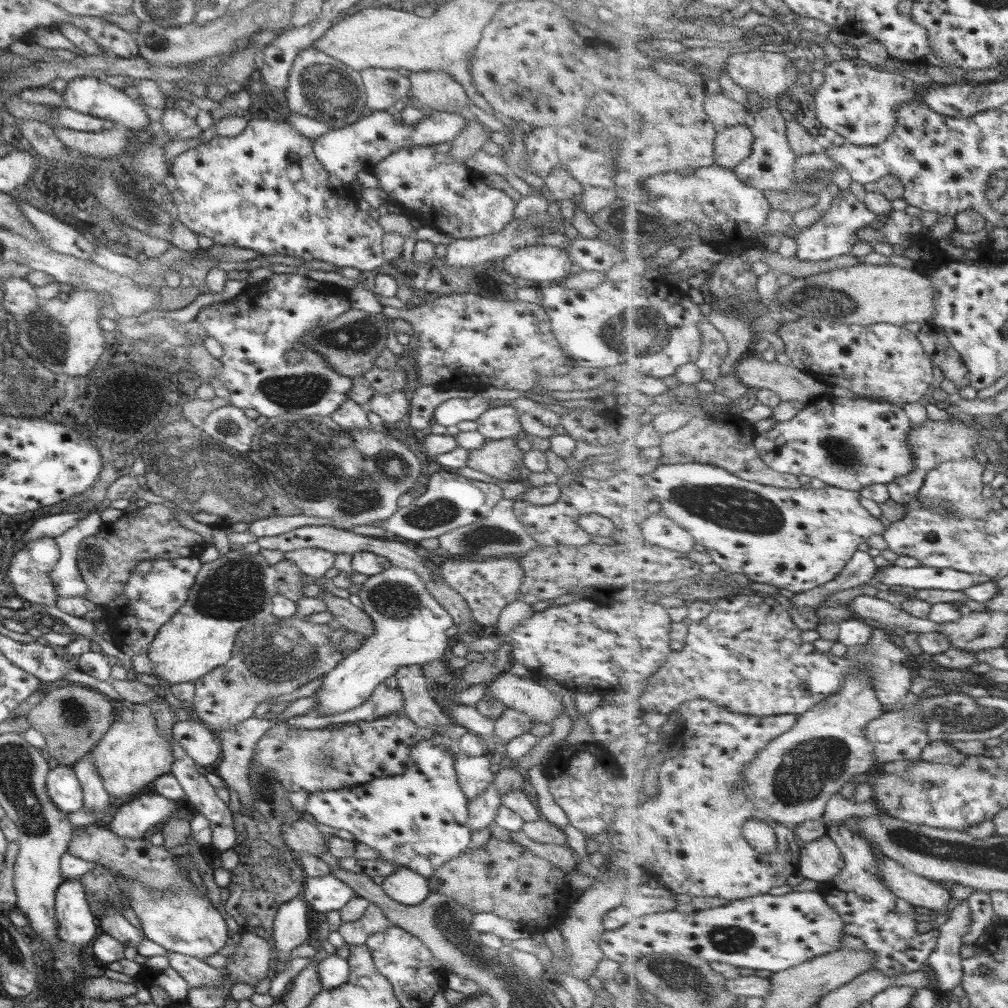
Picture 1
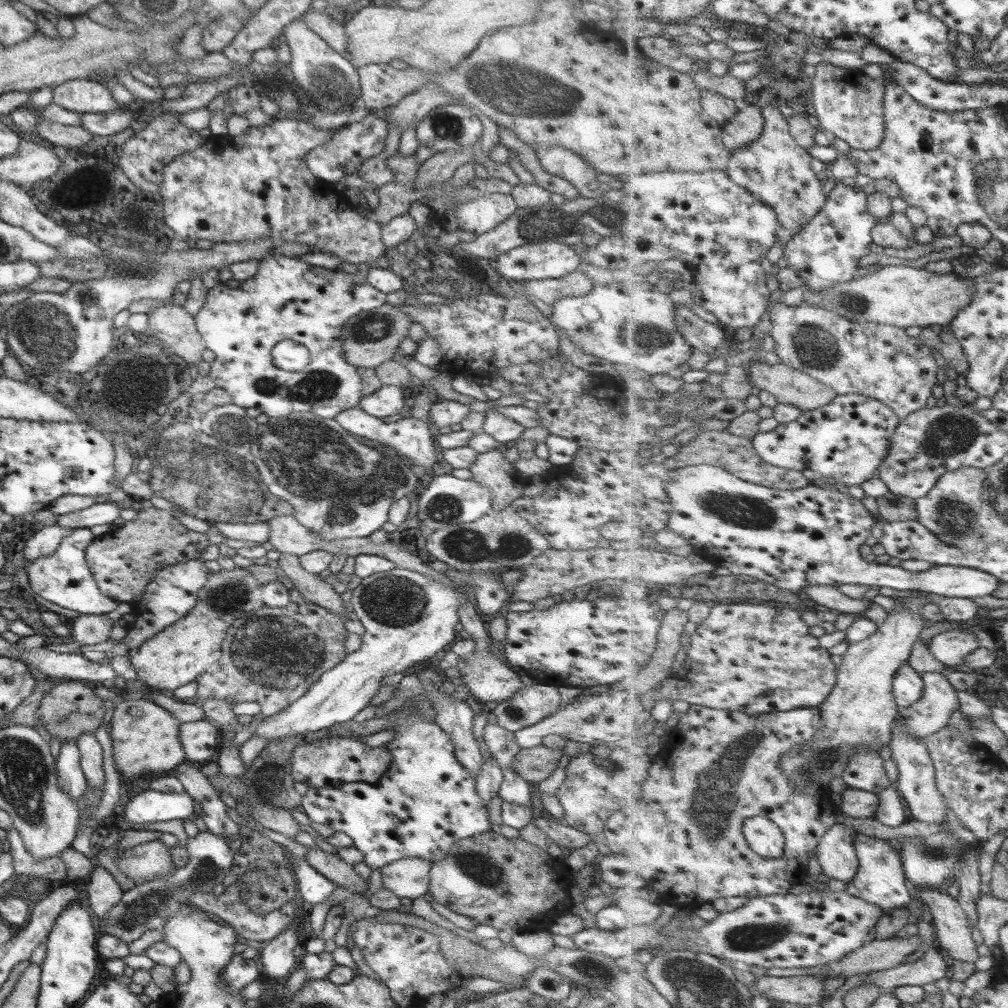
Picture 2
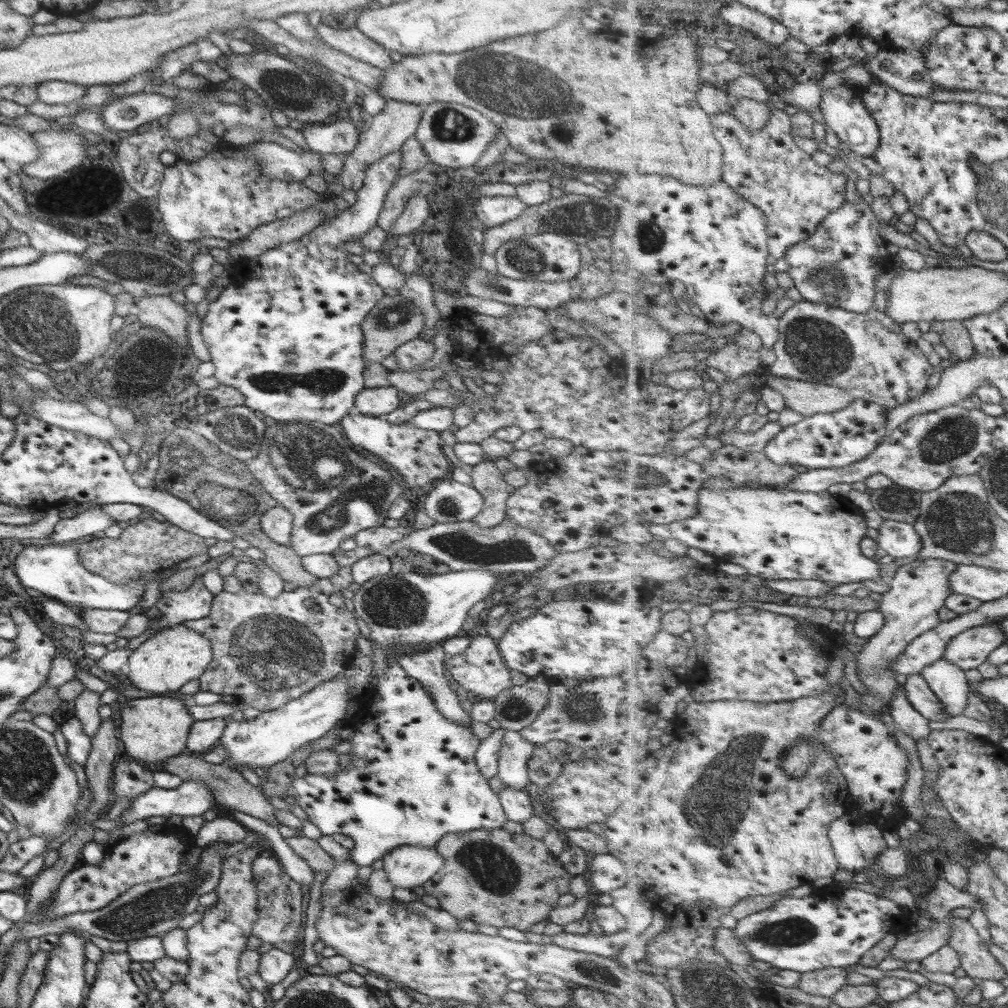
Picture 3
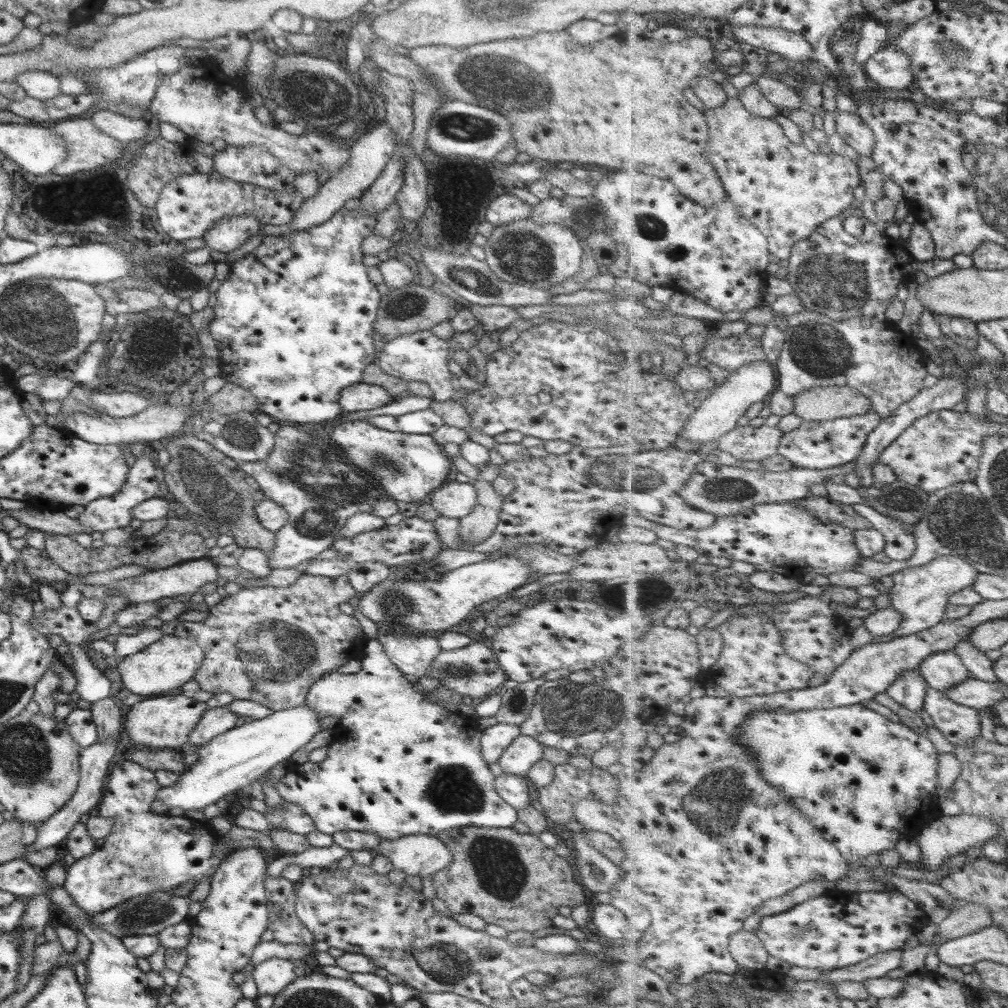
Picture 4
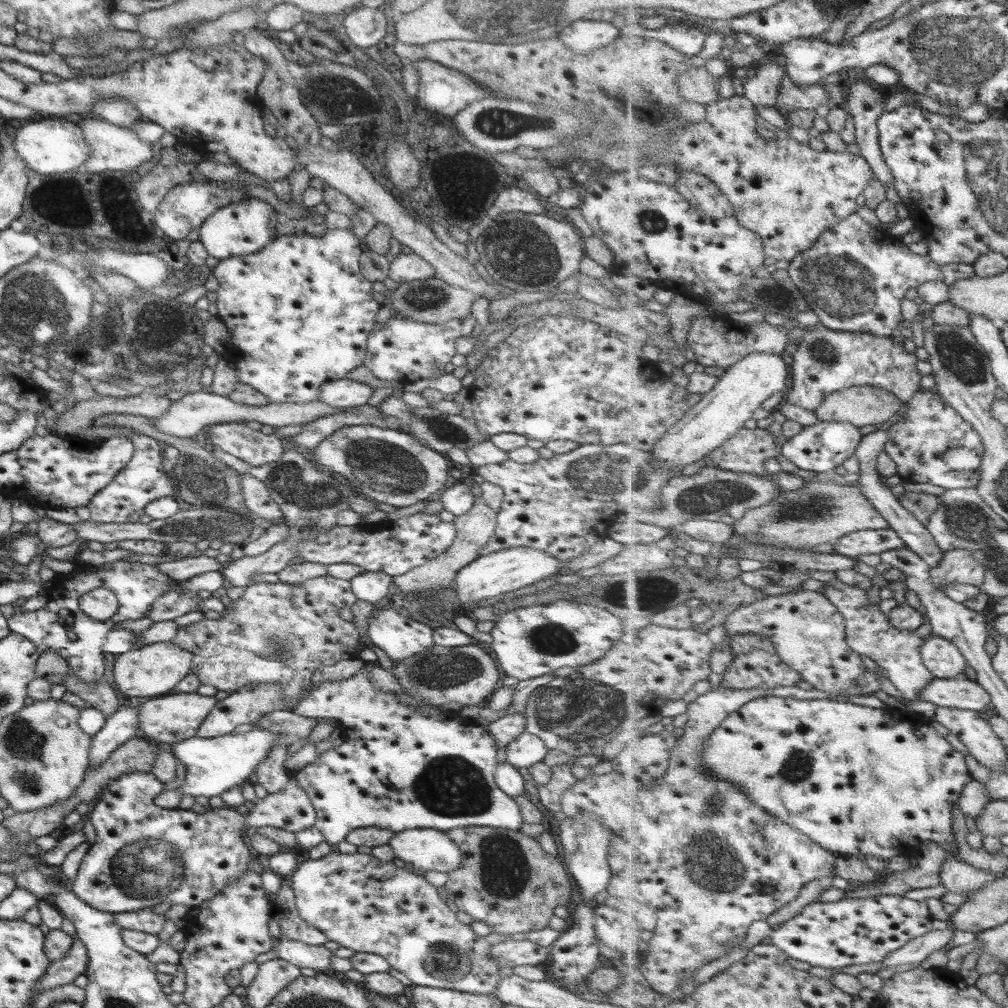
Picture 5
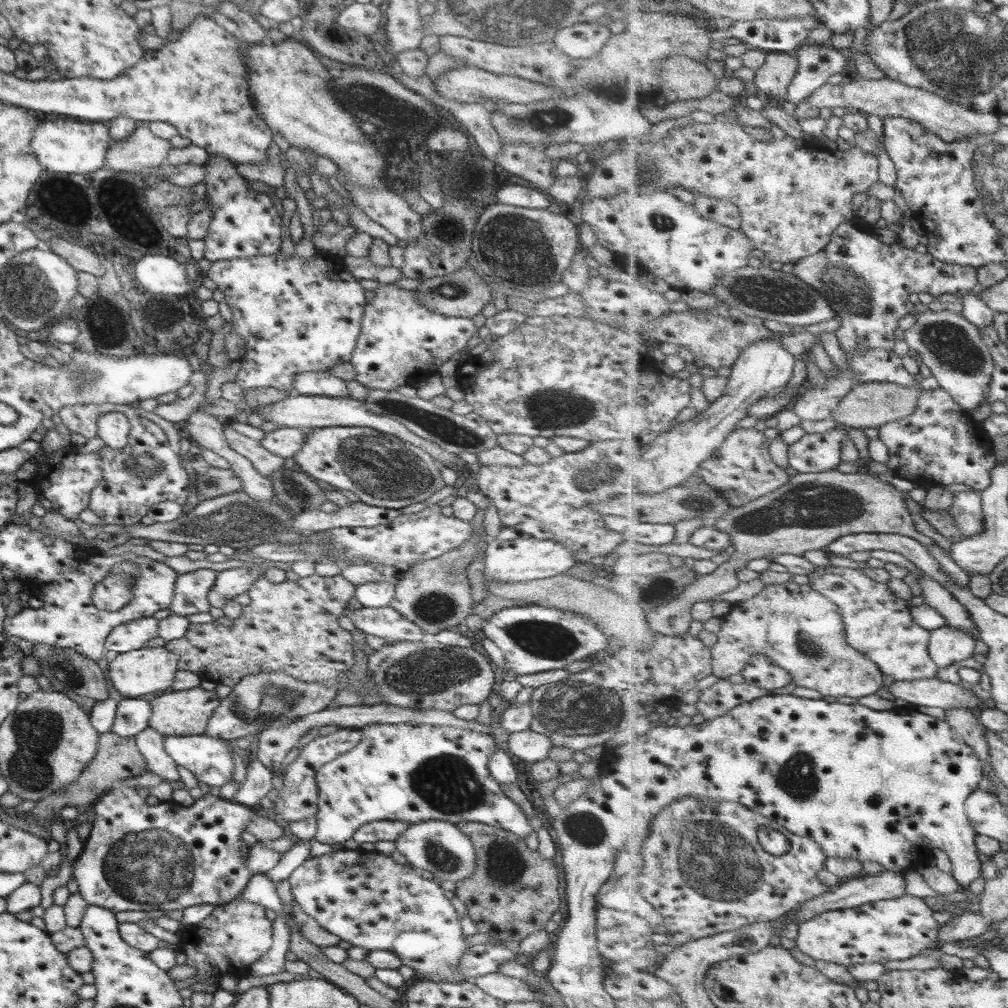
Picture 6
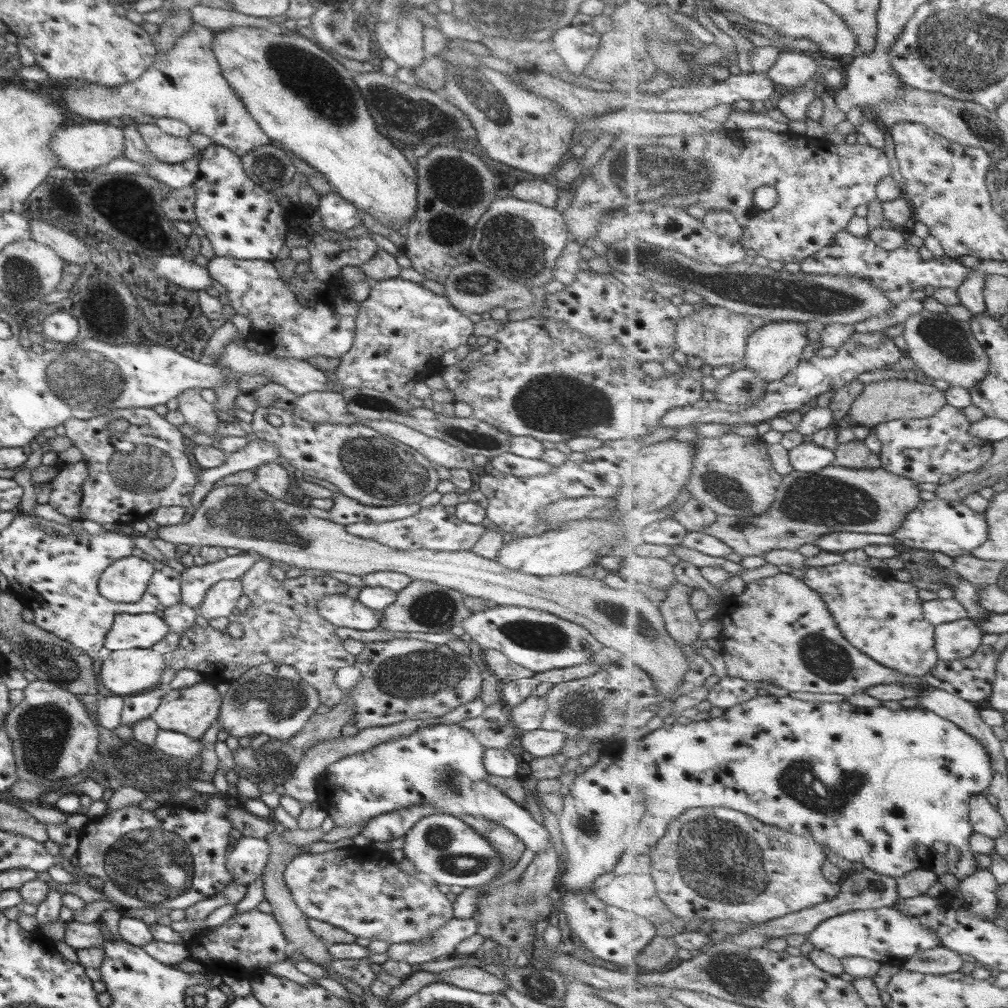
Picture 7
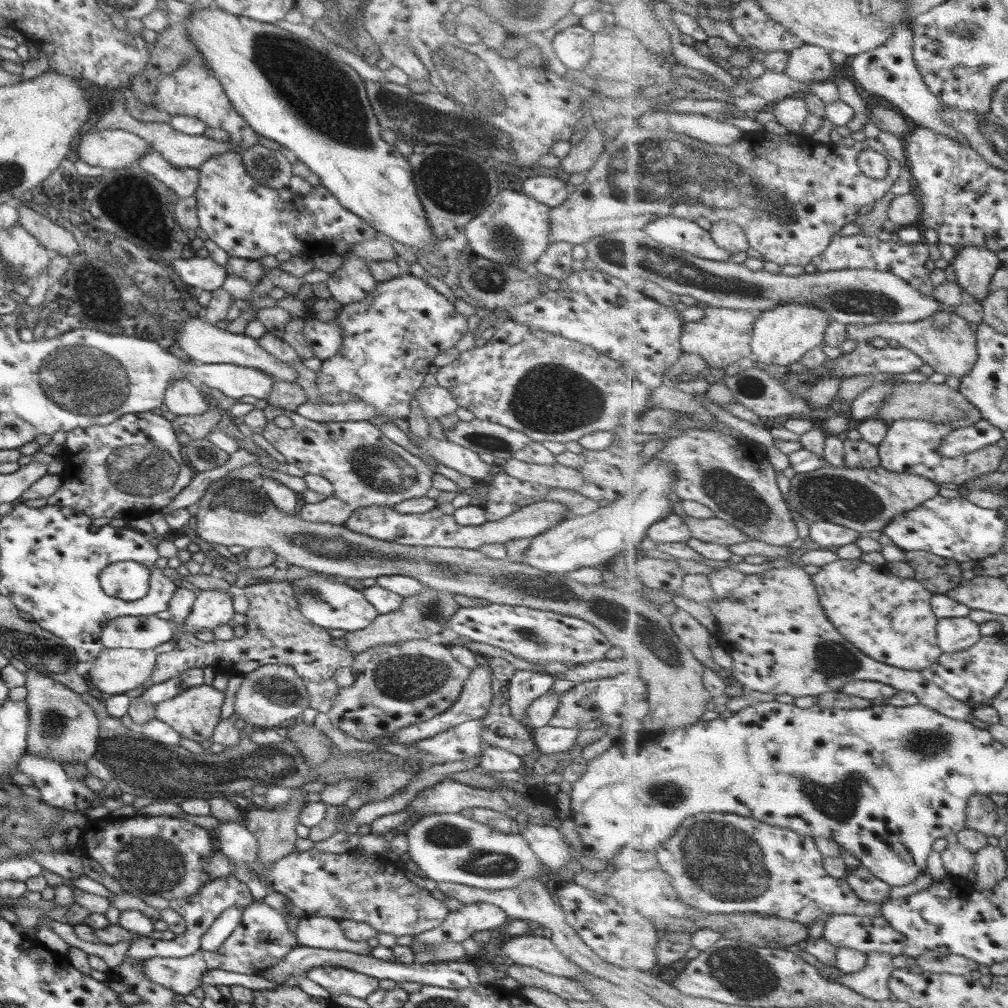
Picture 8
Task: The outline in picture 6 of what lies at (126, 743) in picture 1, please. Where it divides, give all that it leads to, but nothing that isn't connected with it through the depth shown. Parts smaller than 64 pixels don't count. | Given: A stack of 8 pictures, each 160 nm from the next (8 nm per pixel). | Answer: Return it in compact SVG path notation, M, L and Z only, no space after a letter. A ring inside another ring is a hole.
M200 686L189 688L189 690L167 691L167 694L149 696L148 704L151 708L151 715L148 728L151 728L163 738L165 736L204 735L207 722L219 702L220 698L217 697L214 690L203 690Z

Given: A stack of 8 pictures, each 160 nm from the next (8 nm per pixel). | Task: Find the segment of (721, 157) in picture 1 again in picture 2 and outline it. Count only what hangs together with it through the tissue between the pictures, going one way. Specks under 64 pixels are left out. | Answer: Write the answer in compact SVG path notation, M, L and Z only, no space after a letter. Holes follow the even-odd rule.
M742 105L741 110L724 125L723 140L731 153L757 140L764 131L765 117L755 105Z

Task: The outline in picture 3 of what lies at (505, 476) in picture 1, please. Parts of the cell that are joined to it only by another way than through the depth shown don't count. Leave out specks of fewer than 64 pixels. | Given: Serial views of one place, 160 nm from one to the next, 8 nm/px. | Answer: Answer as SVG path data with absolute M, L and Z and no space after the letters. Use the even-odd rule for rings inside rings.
M485 459L468 469L470 486L482 498L481 510L470 521L479 528L497 526L504 518L507 497L513 488L503 481L503 475L493 465L492 459Z

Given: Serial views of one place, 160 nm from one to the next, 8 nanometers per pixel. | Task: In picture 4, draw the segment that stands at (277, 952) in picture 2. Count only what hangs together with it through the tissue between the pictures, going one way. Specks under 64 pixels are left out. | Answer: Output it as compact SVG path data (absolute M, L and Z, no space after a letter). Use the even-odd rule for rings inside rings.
M267 959L253 967L250 976L256 984L258 996L274 996L281 992L296 976L293 972L293 961L283 959Z

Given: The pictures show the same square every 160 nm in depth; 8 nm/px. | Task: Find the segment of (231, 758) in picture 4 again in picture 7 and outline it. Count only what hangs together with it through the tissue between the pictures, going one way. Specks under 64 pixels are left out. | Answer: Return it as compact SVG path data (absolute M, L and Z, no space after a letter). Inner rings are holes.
M159 730L153 747L167 756L191 762L191 760L196 760L193 757L201 756L200 741L191 740L179 732Z

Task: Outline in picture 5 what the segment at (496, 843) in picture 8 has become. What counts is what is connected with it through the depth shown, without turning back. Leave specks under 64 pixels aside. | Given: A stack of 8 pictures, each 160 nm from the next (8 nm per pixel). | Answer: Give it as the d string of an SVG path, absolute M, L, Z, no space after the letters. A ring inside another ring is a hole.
M416 828L393 833L388 844L394 856L413 868L451 872L462 863L462 852L446 832L434 828Z

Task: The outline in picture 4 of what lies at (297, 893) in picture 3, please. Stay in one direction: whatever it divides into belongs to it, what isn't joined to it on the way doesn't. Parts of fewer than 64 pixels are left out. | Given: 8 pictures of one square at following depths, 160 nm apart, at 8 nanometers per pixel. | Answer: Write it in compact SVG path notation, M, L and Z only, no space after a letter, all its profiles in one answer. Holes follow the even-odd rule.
M266 876L264 877L264 887L265 887L265 896L266 896L266 909L268 914L268 925L267 929L271 930L273 934L273 939L281 944L304 944L304 945L313 945L316 941L316 938L305 928L297 918L297 915L294 913L294 904L295 904L295 887L296 884L292 883L290 880L287 880L285 877L281 876Z

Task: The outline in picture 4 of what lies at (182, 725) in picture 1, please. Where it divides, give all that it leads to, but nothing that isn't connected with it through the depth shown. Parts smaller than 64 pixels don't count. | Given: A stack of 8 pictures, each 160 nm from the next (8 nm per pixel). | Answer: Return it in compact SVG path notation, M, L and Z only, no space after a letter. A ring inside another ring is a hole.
M208 708L189 734L187 749L194 749L203 746L203 744L208 744L209 740L212 740L215 736L234 728L237 718L237 714L229 712L227 708Z

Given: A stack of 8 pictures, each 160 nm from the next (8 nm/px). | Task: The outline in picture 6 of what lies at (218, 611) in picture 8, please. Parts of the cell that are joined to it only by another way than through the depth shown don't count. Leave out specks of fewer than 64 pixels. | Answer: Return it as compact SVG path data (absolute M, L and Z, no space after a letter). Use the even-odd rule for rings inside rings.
M247 567L219 571L206 599L213 608L221 608L229 600L233 600L233 596L246 593L255 577L261 574L262 570Z

